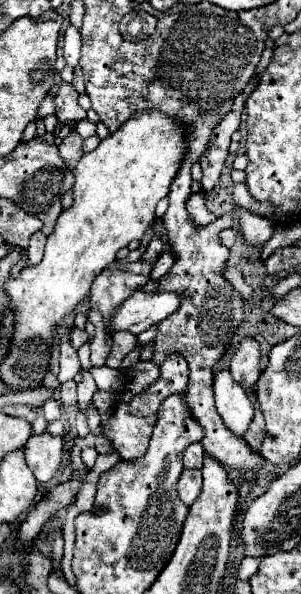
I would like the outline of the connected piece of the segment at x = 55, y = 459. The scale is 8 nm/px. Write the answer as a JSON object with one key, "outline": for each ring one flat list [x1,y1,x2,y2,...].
{"outline":[[48,432,30,436,26,442,26,464,38,482,48,482,62,462,62,438]]}

